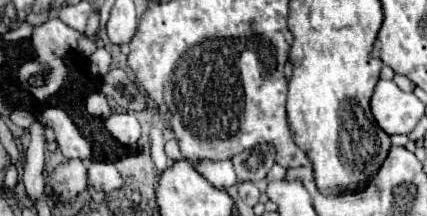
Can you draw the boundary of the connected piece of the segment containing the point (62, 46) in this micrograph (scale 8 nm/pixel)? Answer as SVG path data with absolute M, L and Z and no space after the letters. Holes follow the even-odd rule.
M52 17L52 19L48 19L46 23L42 23L40 27L36 27L34 33L32 33L32 37L30 37L30 41L32 41L32 47L34 47L34 51L36 51L36 55L38 55L40 65L22 65L22 67L20 67L18 79L20 79L22 89L26 89L28 93L32 93L32 95L34 95L36 99L40 99L40 101L44 101L46 97L54 95L54 93L62 87L62 83L64 83L64 79L66 79L66 67L64 67L64 63L62 63L62 57L64 57L70 49L76 47L78 37L80 37L80 33L74 31L72 27L64 25L58 17ZM36 77L42 77L44 83L34 83Z

